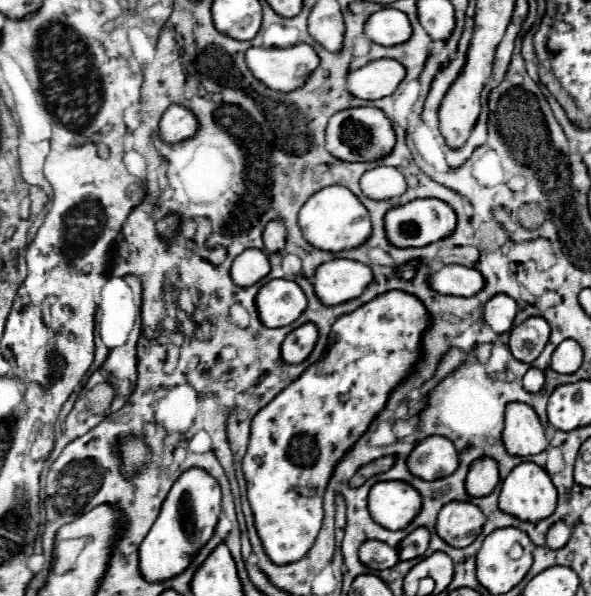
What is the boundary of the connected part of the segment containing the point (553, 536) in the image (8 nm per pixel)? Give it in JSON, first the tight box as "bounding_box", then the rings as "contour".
{"bounding_box":[546,522,572,548],"contour":[[[558,522],[558,524],[554,524],[552,528],[550,528],[550,532],[546,534],[546,546],[548,548],[564,548],[566,546],[566,542],[570,540],[570,534],[572,534],[572,530],[566,526],[566,524],[562,524],[562,522]]]}

